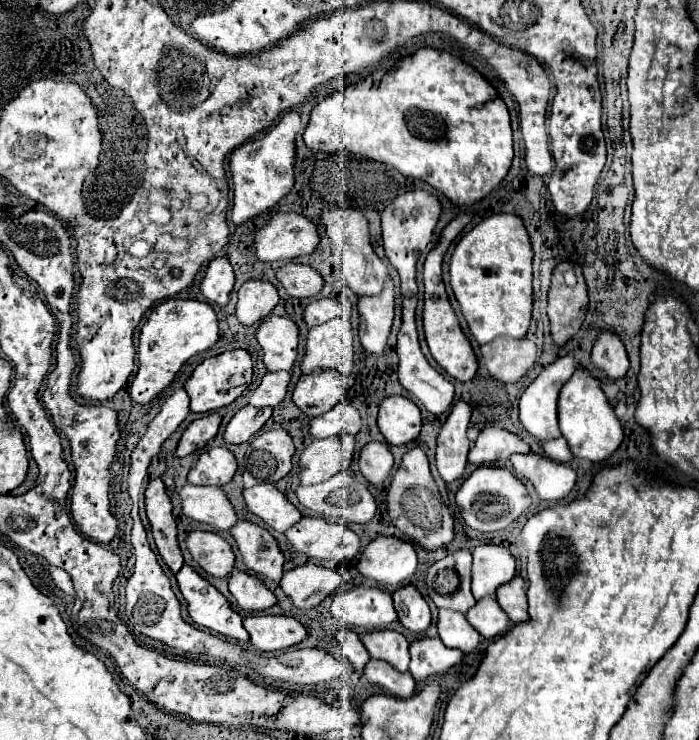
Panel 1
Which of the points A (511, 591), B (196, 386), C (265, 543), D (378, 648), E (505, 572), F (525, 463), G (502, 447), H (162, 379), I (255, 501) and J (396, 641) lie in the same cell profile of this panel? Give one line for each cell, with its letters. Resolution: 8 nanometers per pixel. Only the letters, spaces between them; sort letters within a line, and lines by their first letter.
A
B
C
D J
E
F
G
H
I

